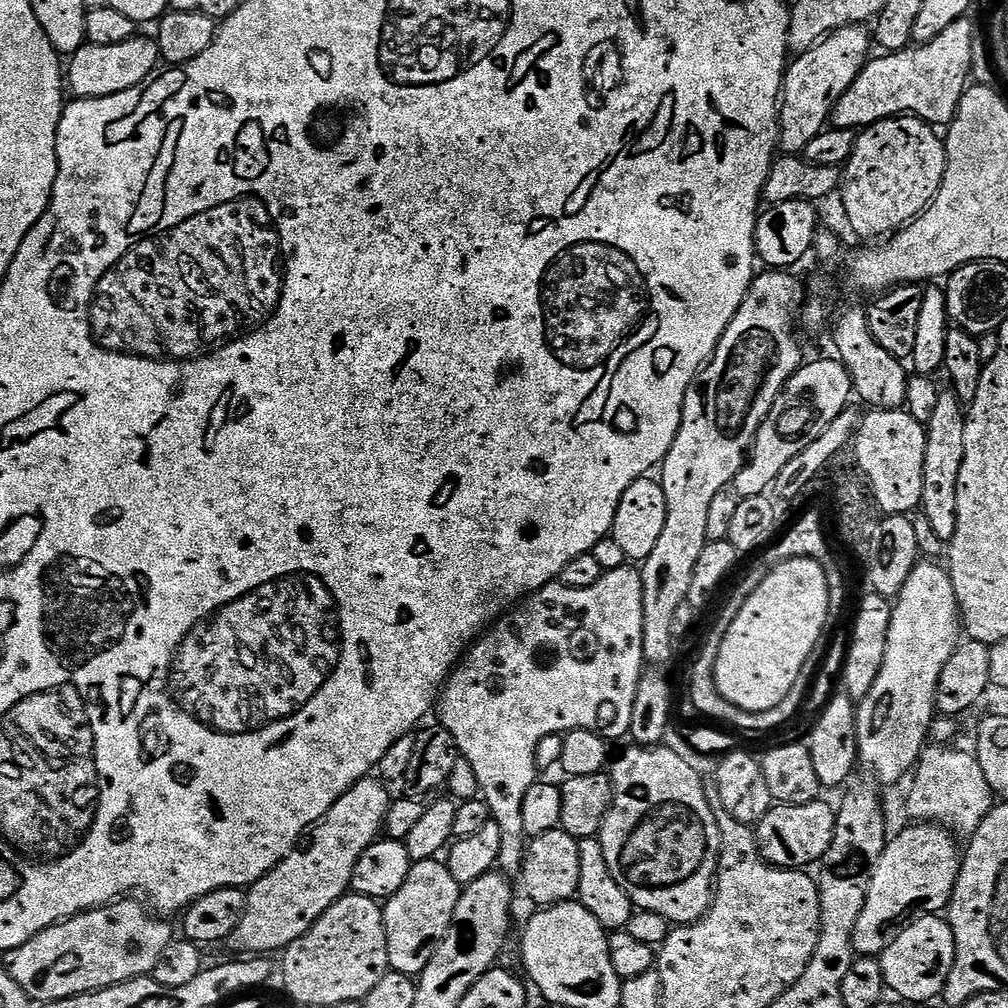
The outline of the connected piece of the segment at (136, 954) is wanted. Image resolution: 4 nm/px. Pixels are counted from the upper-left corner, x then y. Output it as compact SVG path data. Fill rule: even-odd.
M121 898L102 908L91 908L88 912L71 916L69 920L52 924L22 946L3 953L2 962L8 967L10 978L14 978L14 982L18 982L20 989L28 995L29 1001L45 1000L45 1005L51 1006L56 1000L86 996L90 992L100 992L103 988L113 988L115 984L152 974L163 950L174 940L172 928L164 920L167 919L153 914L139 899Z

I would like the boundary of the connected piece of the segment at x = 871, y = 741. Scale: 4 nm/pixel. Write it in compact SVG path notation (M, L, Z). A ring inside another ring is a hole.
M920 562L910 574L906 586L902 586L900 595L895 597L892 610L892 621L888 631L886 658L882 662L882 670L870 686L870 694L859 701L856 709L856 751L861 765L868 764L872 771L871 779L877 785L896 784L904 775L915 769L921 752L926 747L926 719L924 720L924 703L930 700L930 680L928 676L938 678L956 653L962 640L962 621L960 607L956 604L956 595L952 585L952 577L939 563Z

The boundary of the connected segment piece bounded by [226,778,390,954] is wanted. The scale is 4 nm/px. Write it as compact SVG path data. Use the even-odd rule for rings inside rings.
M376 778L360 780L301 840L298 850L290 853L278 866L258 878L247 889L246 914L238 930L226 942L236 954L272 954L294 943L334 902L351 889L354 866L364 851L375 844L384 827L390 805L385 785ZM373 779L373 780L372 780Z

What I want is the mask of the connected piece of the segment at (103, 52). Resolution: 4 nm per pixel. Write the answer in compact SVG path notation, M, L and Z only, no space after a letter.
M143 34L134 35L126 42L118 42L118 46L85 43L83 48L71 53L69 60L72 61L69 64L67 61L66 64L66 84L71 95L82 100L102 98L118 94L122 90L130 90L143 80L149 79L157 71L156 64L161 63L160 47L151 35Z

